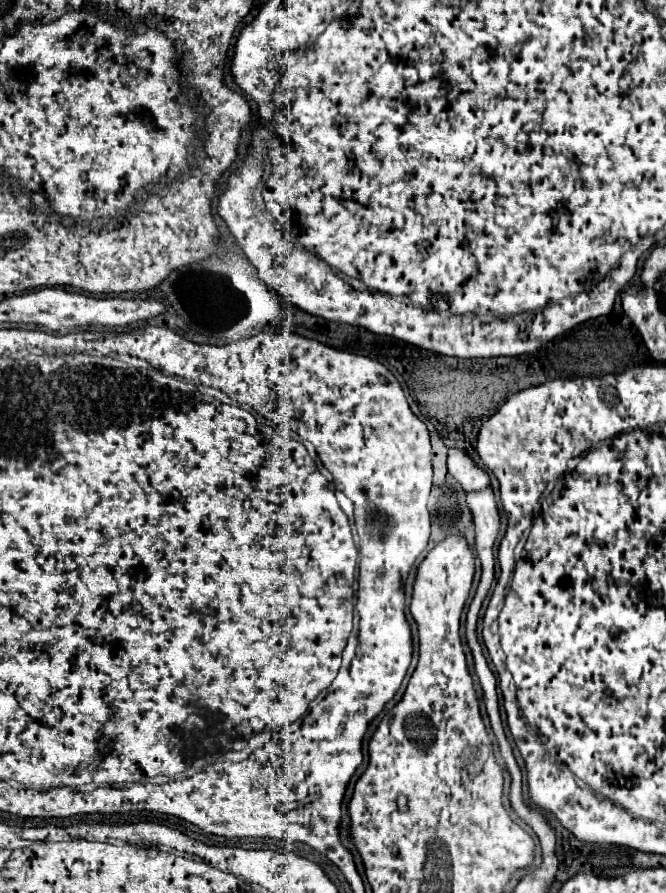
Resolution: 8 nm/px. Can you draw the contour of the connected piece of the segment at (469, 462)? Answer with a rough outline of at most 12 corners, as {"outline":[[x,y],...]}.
{"outline":[[448,450],[448,472],[466,492],[490,484],[464,450]]}

